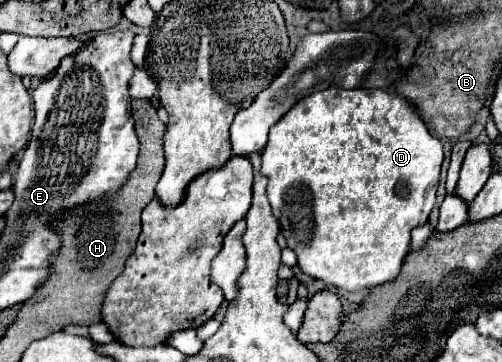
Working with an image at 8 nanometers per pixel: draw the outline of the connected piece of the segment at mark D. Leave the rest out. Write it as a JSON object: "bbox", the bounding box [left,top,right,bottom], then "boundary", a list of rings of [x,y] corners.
{"bbox":[262,87,444,291],"boundary":[[[328,87],[324,91],[316,91],[304,99],[300,99],[276,125],[272,125],[268,147],[262,151],[262,175],[268,177],[268,201],[272,207],[274,217],[280,223],[282,235],[286,237],[288,247],[298,255],[300,269],[320,279],[336,289],[344,291],[362,291],[392,281],[402,267],[402,261],[410,247],[410,231],[416,225],[428,221],[428,215],[436,203],[436,191],[440,181],[440,167],[444,161],[444,149],[440,139],[432,137],[424,121],[412,111],[412,105],[398,95],[390,95],[382,89],[342,89],[342,87]]]}

